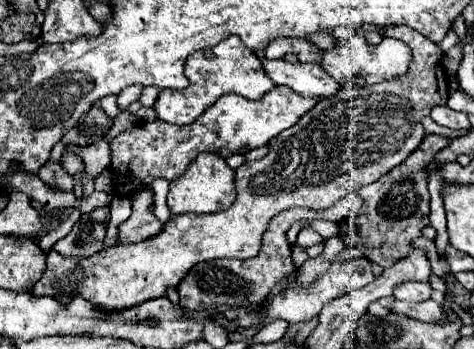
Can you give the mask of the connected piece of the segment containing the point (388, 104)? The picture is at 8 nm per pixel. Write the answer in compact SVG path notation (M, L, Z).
M391 26L385 28L385 36L403 40L413 50L409 72L401 78L387 80L381 84L365 88L345 88L339 90L335 98L319 100L317 106L307 112L307 116L303 116L295 126L283 130L269 142L267 156L263 156L261 160L245 162L235 170L237 198L227 210L219 210L205 216L173 216L167 224L163 224L163 230L155 238L147 238L143 242L127 246L103 248L101 252L89 258L63 258L61 254L55 254L55 250L51 250L47 254L47 270L31 292L35 292L37 296L59 298L59 302L71 302L71 298L79 296L87 298L87 302L95 302L95 306L103 306L103 310L125 310L127 306L137 306L147 298L161 298L167 294L167 288L177 288L179 282L183 282L183 278L187 276L187 270L191 270L191 266L199 262L215 258L255 258L255 254L259 254L263 230L267 230L275 214L293 206L311 210L331 208L343 196L379 180L391 168L399 166L413 150L419 148L419 142L423 142L425 138L421 118L429 116L433 106L447 102L448 75L444 72L442 52L439 52L437 44L423 38L423 34L419 34L417 30L411 30L407 26Z

